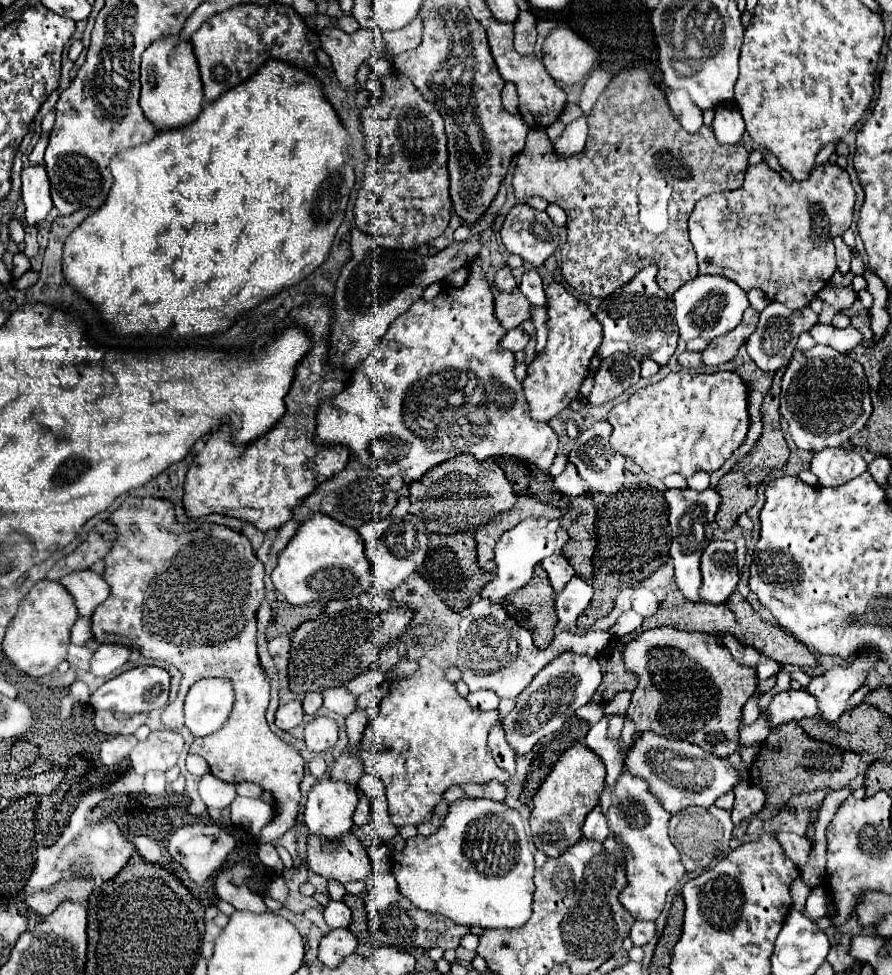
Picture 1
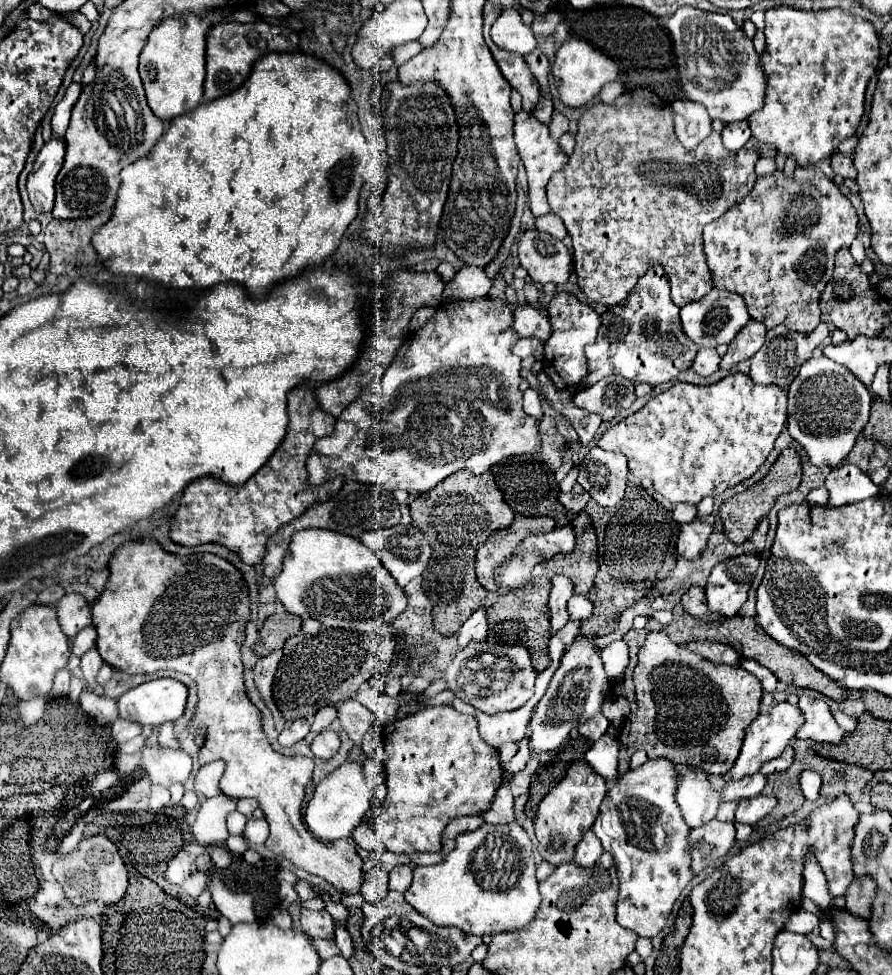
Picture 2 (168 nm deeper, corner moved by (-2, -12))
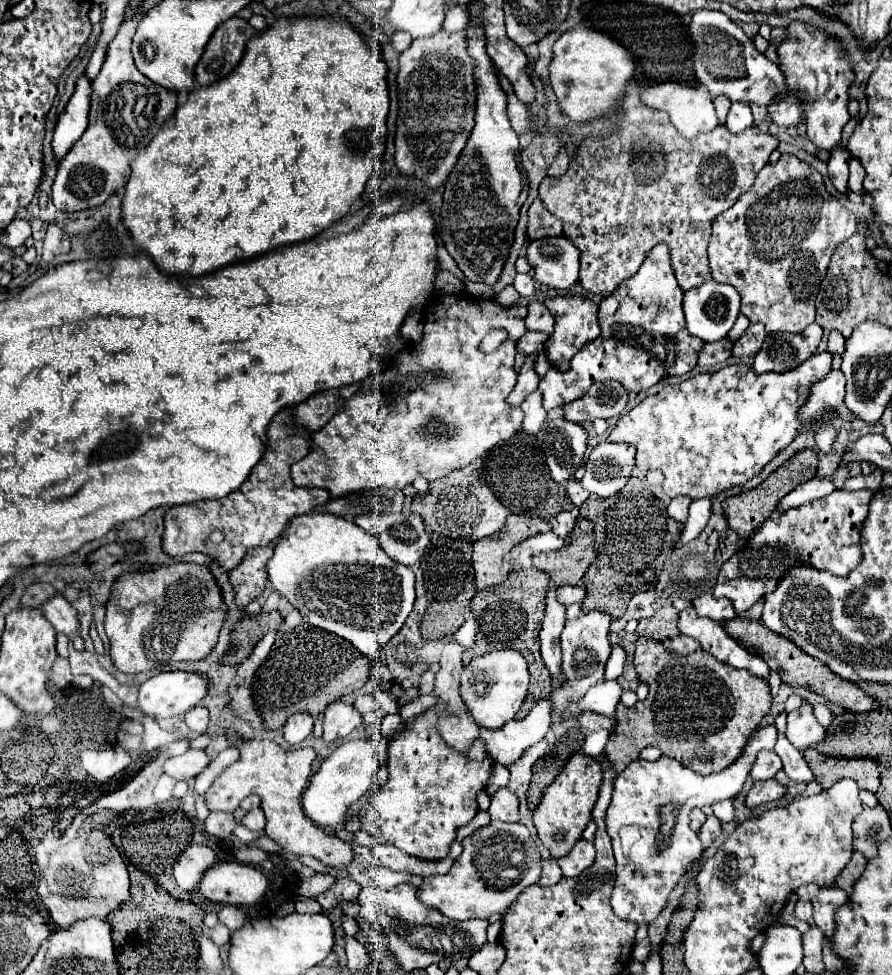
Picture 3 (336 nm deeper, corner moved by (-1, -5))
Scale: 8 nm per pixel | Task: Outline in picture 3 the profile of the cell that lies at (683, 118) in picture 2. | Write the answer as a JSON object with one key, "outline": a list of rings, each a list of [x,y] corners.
{"outline":[[[660,82],[660,84],[648,84],[640,88],[640,98],[644,104],[658,108],[658,110],[666,110],[670,114],[670,122],[674,124],[674,128],[684,136],[684,138],[694,138],[698,134],[710,132],[718,126],[718,118],[714,114],[714,104],[712,104],[712,96],[708,94],[708,90],[704,86],[684,86],[680,82]]]}

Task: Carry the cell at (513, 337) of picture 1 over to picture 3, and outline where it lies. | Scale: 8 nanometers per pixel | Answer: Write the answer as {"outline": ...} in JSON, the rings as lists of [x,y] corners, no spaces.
{"outline":[[[526,332],[526,334],[516,342],[516,348],[518,348],[518,352],[524,352],[524,354],[542,352],[546,338],[548,338],[548,336],[546,336],[544,332]]]}

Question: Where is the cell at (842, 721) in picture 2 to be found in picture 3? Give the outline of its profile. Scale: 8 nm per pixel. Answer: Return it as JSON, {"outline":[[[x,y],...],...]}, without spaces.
{"outline":[[[818,704],[818,706],[814,706],[814,714],[816,714],[818,722],[820,722],[824,728],[828,728],[830,722],[832,722],[832,718],[834,718],[832,710],[830,710],[826,704]]]}

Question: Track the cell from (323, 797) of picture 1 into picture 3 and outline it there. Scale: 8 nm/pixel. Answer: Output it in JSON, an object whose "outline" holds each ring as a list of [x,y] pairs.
{"outline":[[[350,740],[340,744],[320,766],[316,774],[312,774],[310,784],[304,792],[304,812],[306,816],[320,828],[328,832],[342,832],[346,828],[346,816],[350,806],[356,804],[364,792],[374,784],[378,770],[378,760],[374,754],[374,746],[368,740]]]}

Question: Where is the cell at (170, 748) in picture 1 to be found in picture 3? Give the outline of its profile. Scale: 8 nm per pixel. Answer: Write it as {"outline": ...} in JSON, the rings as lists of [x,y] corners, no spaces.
{"outline":[[[188,750],[180,756],[168,758],[164,762],[164,774],[172,776],[174,780],[188,780],[200,774],[208,762],[210,760],[204,750]]]}

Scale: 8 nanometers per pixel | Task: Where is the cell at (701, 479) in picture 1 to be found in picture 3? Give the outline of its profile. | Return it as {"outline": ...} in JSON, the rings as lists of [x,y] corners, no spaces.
{"outline":[[[710,496],[694,500],[690,504],[690,514],[688,514],[688,520],[684,524],[682,540],[680,540],[682,544],[688,542],[688,540],[694,540],[704,530],[704,526],[708,524],[708,518],[710,518],[710,504],[712,504]]]}

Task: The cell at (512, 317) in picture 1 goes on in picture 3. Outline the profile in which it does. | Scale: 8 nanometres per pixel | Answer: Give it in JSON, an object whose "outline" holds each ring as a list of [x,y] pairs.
{"outline":[[[532,300],[528,304],[528,316],[526,316],[526,328],[528,330],[540,330],[546,334],[552,334],[554,330],[554,318],[546,310],[546,306],[538,300]]]}

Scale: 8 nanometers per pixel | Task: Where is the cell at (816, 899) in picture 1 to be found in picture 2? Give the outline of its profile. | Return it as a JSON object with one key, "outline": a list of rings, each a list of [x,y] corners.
{"outline":[[[797,911],[791,915],[791,919],[785,925],[785,931],[799,933],[799,935],[809,935],[815,927],[819,925],[819,917],[807,911]]]}

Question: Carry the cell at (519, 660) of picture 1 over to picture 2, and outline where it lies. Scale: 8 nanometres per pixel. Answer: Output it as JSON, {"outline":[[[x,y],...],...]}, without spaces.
{"outline":[[[471,643],[471,647],[459,651],[451,661],[451,677],[453,677],[453,693],[465,703],[473,705],[477,711],[487,715],[495,715],[501,711],[515,711],[523,707],[531,695],[535,685],[535,669],[529,659],[529,651],[525,647],[501,645],[501,651],[485,653],[481,651],[485,643]]]}

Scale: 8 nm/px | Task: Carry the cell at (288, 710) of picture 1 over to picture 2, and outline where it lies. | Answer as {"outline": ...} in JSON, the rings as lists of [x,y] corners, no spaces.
{"outline":[[[307,719],[293,721],[293,723],[289,723],[289,725],[281,731],[279,743],[281,743],[283,747],[291,747],[291,745],[299,743],[307,733],[309,733],[309,721],[307,721]]]}

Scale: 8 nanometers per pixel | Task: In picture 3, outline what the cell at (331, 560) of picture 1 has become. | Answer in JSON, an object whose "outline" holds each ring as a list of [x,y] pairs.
{"outline":[[[306,514],[296,516],[290,520],[284,536],[280,536],[278,544],[274,546],[274,556],[268,560],[268,578],[272,586],[314,626],[328,630],[332,634],[338,634],[350,642],[350,622],[354,616],[354,622],[362,622],[362,594],[370,594],[370,590],[350,590],[350,582],[372,582],[372,570],[374,570],[374,582],[382,584],[382,588],[374,586],[374,594],[382,594],[382,646],[402,628],[404,620],[412,612],[416,592],[414,592],[414,574],[408,566],[402,566],[386,556],[386,552],[378,546],[378,542],[366,534],[360,526],[354,522],[348,522],[334,514]]]}

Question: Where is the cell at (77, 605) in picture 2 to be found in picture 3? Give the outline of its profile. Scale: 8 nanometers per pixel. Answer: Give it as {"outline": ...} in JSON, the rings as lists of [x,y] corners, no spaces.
{"outline":[[[56,594],[50,602],[46,602],[42,606],[44,616],[48,618],[48,622],[60,632],[64,634],[72,646],[76,650],[84,650],[84,638],[80,636],[80,622],[78,622],[78,610],[62,596]]]}

